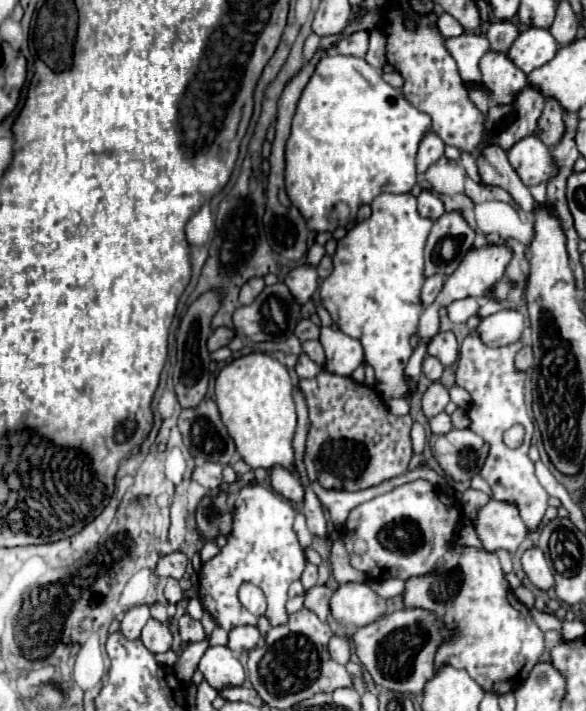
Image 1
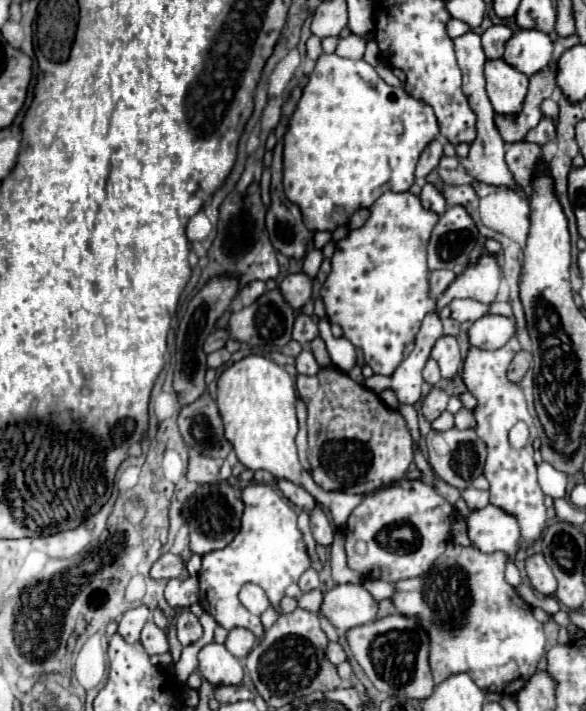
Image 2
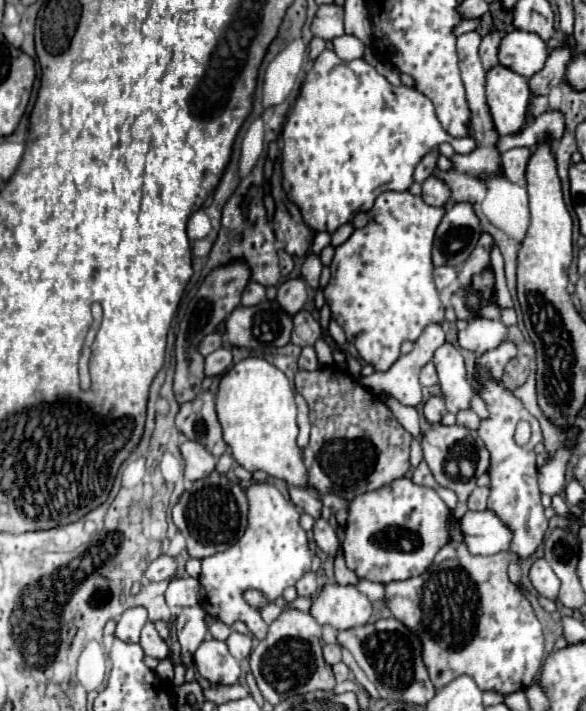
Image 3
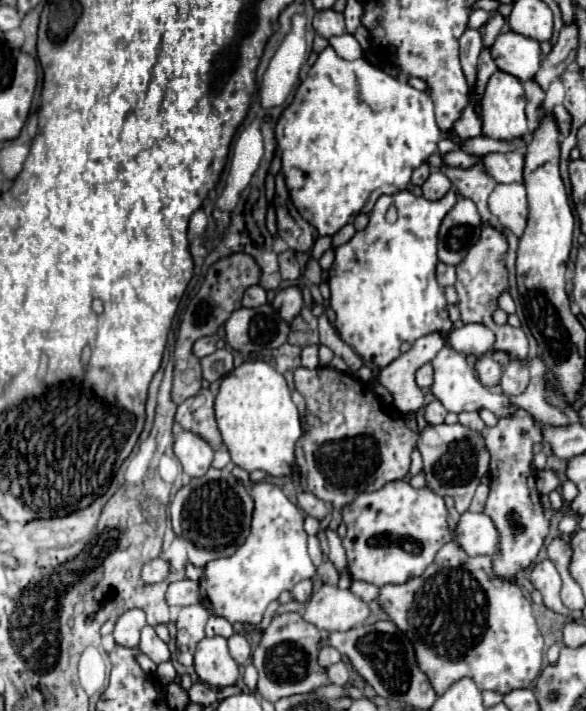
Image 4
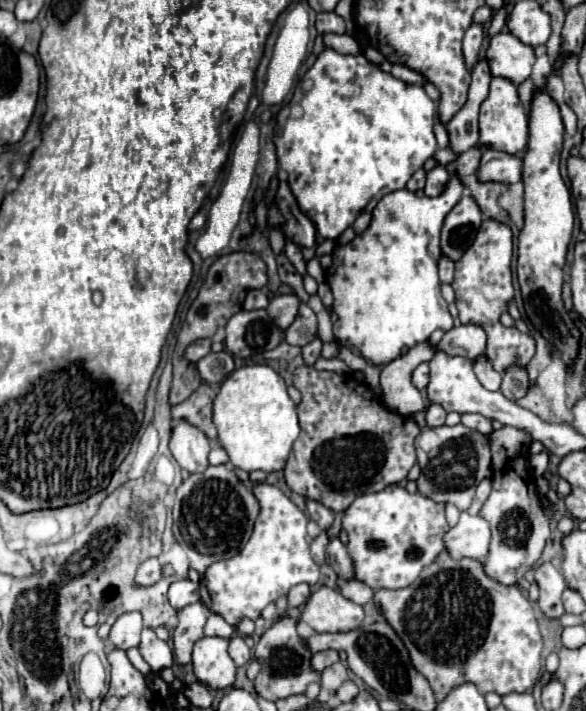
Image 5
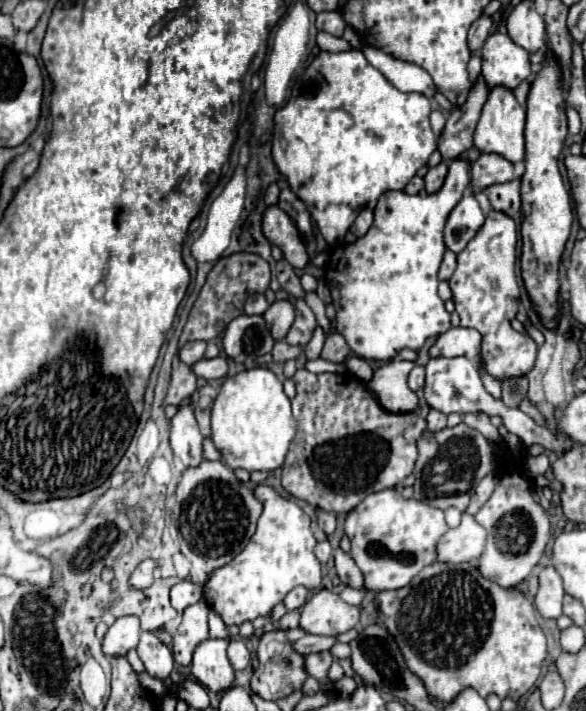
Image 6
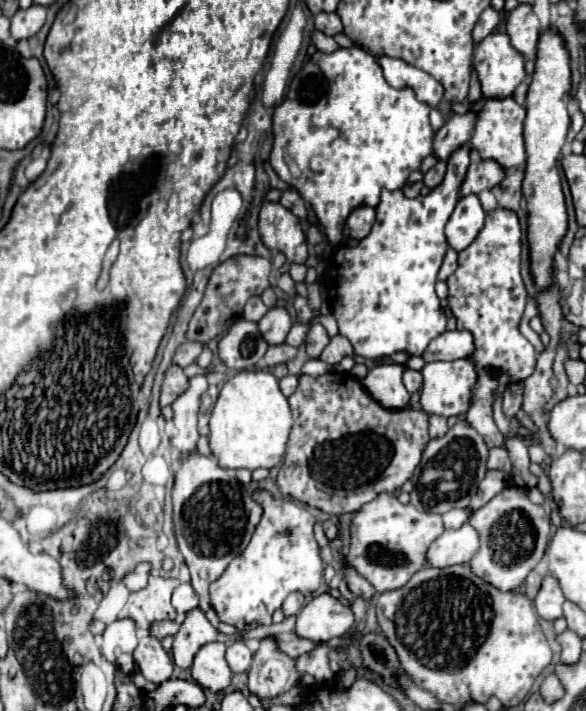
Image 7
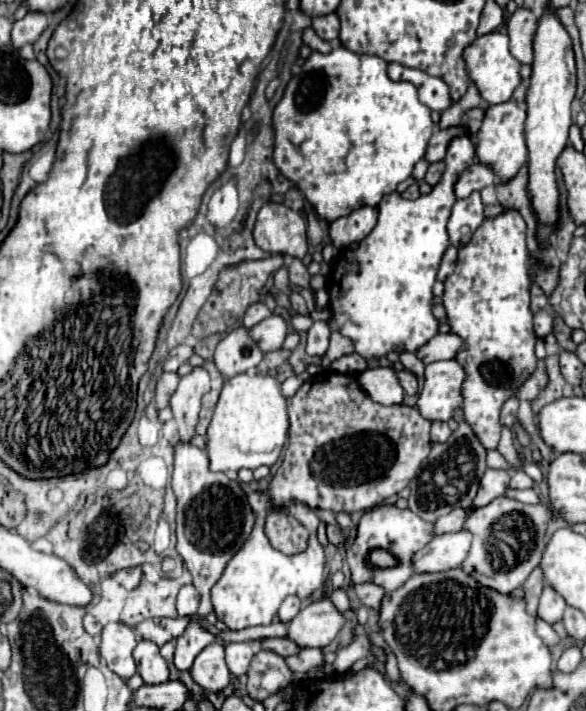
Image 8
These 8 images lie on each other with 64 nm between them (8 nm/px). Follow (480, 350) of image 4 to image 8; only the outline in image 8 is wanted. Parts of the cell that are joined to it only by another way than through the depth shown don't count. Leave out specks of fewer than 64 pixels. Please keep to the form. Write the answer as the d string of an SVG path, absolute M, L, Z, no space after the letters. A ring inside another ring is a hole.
M448 332L448 334L436 334L426 346L420 348L416 354L424 364L436 362L436 360L452 360L456 352L462 348L464 338Z

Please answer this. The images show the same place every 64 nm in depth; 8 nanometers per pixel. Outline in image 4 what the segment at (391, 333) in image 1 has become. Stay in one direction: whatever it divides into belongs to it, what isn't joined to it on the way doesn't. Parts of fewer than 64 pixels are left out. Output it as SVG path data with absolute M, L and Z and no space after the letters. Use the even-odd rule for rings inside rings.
M410 190L384 194L376 202L368 226L356 232L350 242L336 248L336 260L330 268L328 280L328 284L332 282L330 306L336 312L336 328L340 332L340 338L360 354L364 364L384 368L400 356L402 342L414 342L416 338L422 338L438 328L452 328L442 288L436 282L436 242L438 228L454 202L456 192L452 190L438 202L428 202L422 196L414 196ZM390 208L396 208L394 222L386 218Z

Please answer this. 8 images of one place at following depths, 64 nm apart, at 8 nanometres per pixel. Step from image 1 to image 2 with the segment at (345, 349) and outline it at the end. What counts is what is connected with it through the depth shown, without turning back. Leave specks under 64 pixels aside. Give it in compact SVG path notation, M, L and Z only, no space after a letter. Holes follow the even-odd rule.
M326 318L320 320L320 338L324 340L326 348L328 348L328 354L330 354L330 360L332 360L332 366L344 374L348 374L354 366L356 366L356 360L358 360L358 354L356 354L356 346L348 340L348 338L336 338L330 330L330 322Z

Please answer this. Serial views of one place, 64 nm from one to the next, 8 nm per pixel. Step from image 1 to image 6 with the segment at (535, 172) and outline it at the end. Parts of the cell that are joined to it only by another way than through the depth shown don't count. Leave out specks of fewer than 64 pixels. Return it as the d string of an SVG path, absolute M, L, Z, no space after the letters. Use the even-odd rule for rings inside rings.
M482 154L470 166L470 186L474 192L482 192L492 184L510 180L514 180L514 164L504 160L500 154Z

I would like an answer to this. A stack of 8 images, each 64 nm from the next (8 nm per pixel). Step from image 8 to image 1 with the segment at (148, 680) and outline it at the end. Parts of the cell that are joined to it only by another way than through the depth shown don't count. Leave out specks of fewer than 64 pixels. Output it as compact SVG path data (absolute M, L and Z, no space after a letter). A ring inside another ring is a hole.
M154 618L148 620L148 624L144 626L142 630L142 642L144 646L154 652L154 654L160 654L160 652L166 652L170 650L172 646L172 634L170 634L170 628L166 622L158 622Z

